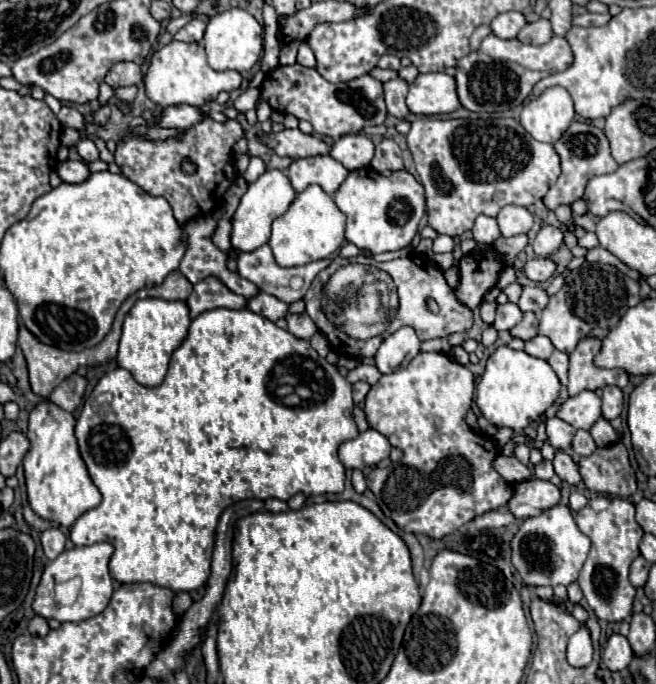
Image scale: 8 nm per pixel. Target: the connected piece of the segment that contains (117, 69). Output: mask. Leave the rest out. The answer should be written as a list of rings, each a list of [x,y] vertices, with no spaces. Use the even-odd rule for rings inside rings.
[[[118,61],[118,65],[114,65],[110,69],[110,73],[106,73],[104,81],[110,87],[120,87],[120,85],[140,85],[142,83],[142,67],[134,65],[132,61]]]

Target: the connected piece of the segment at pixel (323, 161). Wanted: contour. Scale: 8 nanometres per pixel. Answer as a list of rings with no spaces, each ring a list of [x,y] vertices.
[[[314,155],[314,157],[304,157],[304,159],[294,159],[286,175],[292,183],[292,187],[300,193],[308,185],[320,185],[328,195],[334,195],[342,181],[348,175],[348,169],[332,159],[330,155]]]

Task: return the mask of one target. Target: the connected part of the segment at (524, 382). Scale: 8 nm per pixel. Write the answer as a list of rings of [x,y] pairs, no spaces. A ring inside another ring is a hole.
[[[502,345],[486,361],[486,371],[476,385],[476,405],[496,427],[512,427],[522,431],[556,401],[558,391],[560,379],[544,359],[530,357],[526,351],[514,351]]]

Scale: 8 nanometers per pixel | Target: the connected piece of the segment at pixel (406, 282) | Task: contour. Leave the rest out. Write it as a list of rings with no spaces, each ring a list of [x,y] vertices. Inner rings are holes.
[[[356,257],[352,261],[370,263],[370,265],[376,265],[378,269],[384,269],[392,277],[392,281],[396,285],[400,307],[398,307],[398,313],[391,321],[384,336],[388,336],[396,332],[400,327],[408,325],[418,333],[420,341],[428,341],[428,339],[436,339],[436,337],[446,337],[446,335],[456,333],[456,331],[468,331],[472,327],[470,309],[456,301],[454,291],[448,287],[444,275],[434,265],[428,265],[424,259],[420,259],[420,257],[404,257],[404,259],[394,259],[394,261],[388,261],[388,263],[374,263],[374,261],[368,261],[366,257]],[[428,297],[432,297],[438,303],[440,313],[430,313],[426,309],[426,299]]]

